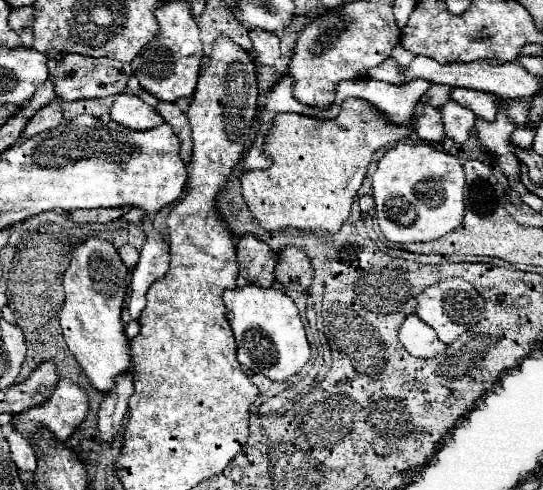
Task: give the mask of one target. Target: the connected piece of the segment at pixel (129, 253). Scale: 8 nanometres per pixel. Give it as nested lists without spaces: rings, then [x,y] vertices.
[[[129,244],[121,246],[121,248],[119,248],[119,254],[121,254],[121,260],[123,260],[123,264],[125,264],[127,268],[135,266],[137,260],[139,260],[139,252],[137,252],[133,246],[129,246]]]

